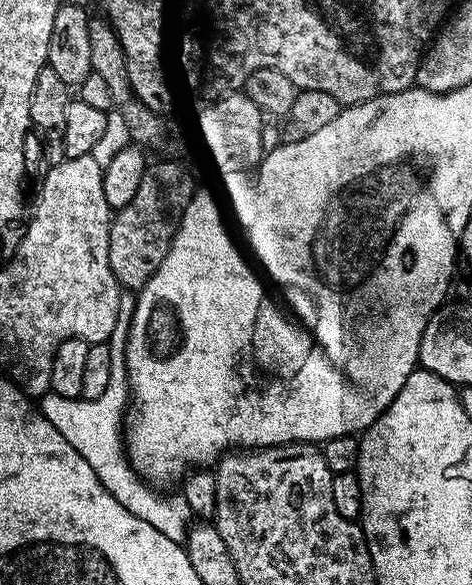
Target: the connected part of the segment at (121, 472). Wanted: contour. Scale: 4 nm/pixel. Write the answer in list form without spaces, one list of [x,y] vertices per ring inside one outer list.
[[[122,291],[119,300],[119,313],[115,318],[115,327],[109,337],[110,350],[110,383],[107,384],[103,396],[98,398],[68,398],[52,392],[42,394],[39,399],[39,409],[53,427],[61,433],[63,440],[95,468],[95,476],[139,520],[147,520],[151,528],[156,528],[167,536],[167,540],[175,540],[184,543],[187,533],[187,510],[180,501],[172,502],[161,494],[156,494],[154,487],[146,482],[144,477],[138,475],[129,462],[129,456],[125,453],[123,445],[123,419],[127,413],[127,407],[131,402],[129,393],[129,377],[126,372],[126,342],[129,335],[129,322],[133,318],[136,306],[136,295],[132,291]]]

